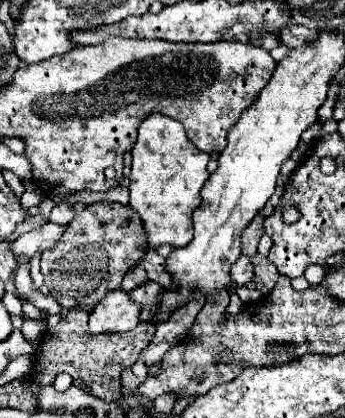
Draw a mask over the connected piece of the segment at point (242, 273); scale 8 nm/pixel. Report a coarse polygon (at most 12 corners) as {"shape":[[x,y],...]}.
{"shape":[[241,255],[233,264],[233,282],[243,286],[253,278],[250,257]]}

